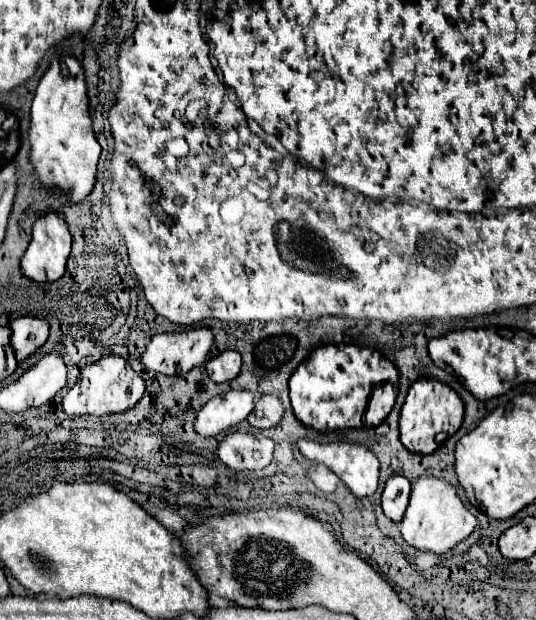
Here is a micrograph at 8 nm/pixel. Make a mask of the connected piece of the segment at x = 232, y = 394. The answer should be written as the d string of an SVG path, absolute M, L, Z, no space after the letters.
M230 389L224 395L212 397L196 415L194 429L202 437L212 437L242 423L254 409L256 395L246 389Z

